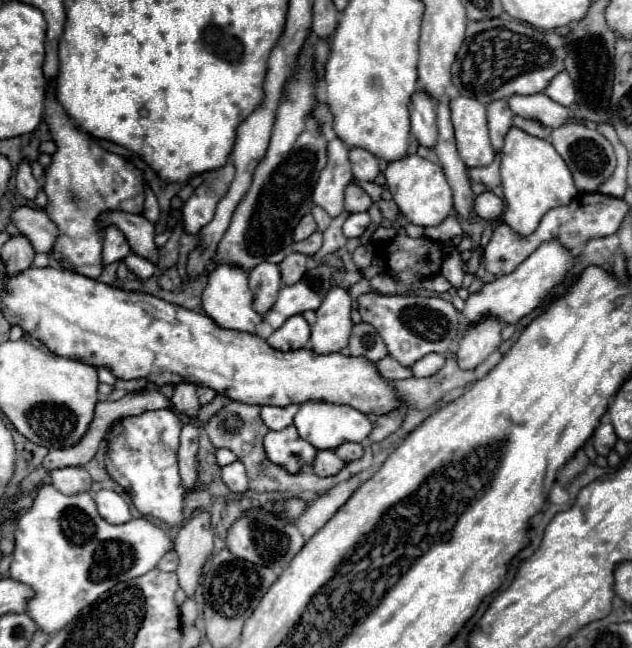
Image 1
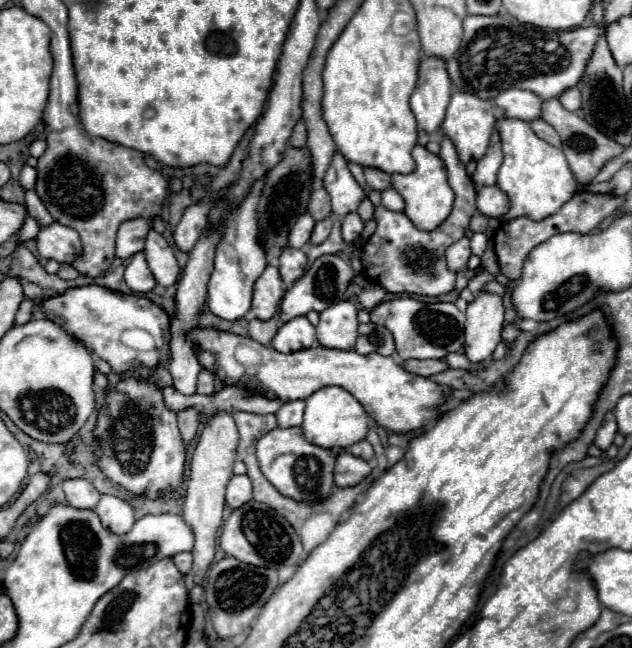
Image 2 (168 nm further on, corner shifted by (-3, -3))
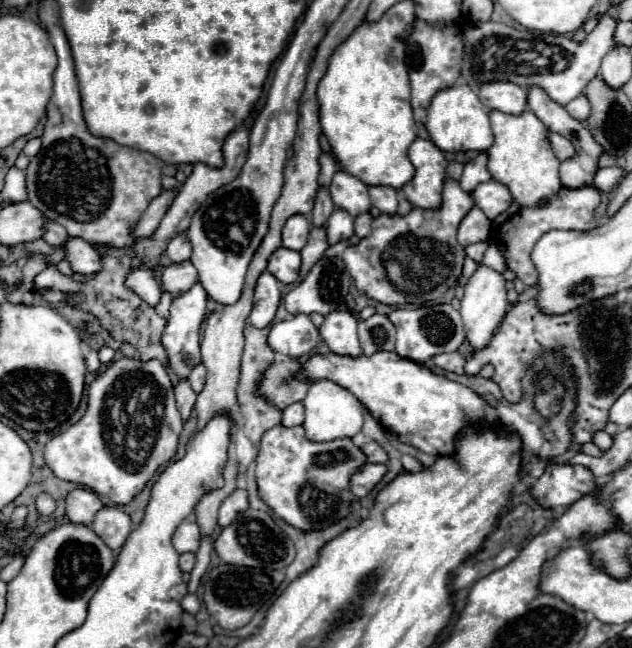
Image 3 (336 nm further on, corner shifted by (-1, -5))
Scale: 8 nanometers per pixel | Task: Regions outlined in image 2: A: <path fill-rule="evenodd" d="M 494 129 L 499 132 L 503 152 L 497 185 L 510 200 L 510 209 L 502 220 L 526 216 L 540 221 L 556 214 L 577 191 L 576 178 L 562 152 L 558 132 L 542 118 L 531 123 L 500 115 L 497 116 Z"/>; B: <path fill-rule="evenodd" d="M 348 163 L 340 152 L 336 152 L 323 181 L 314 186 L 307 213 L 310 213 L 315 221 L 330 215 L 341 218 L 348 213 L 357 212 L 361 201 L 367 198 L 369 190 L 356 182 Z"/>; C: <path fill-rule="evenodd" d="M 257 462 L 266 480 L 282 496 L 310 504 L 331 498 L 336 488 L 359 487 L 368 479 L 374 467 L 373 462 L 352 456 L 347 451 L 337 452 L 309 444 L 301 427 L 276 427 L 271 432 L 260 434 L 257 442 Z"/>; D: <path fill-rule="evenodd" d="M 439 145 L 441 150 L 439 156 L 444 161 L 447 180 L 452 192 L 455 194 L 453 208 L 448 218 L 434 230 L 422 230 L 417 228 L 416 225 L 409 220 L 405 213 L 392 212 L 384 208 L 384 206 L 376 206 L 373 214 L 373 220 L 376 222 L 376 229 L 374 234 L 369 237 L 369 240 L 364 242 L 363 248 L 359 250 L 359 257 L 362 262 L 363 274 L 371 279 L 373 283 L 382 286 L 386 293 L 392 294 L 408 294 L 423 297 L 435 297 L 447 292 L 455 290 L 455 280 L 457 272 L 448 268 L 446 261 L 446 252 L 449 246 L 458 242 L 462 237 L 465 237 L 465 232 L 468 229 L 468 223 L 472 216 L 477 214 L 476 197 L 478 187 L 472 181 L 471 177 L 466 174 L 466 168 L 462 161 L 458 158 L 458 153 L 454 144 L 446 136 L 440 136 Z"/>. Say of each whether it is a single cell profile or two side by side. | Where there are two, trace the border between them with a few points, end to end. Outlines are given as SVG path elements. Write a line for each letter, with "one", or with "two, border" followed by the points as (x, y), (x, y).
A: two, border (531, 123), (531, 129), (542, 139), (560, 148)
B: two, border (320, 183), (329, 196), (331, 214)
C: two, border (338, 452), (333, 470), (333, 481), (336, 487)
D: one

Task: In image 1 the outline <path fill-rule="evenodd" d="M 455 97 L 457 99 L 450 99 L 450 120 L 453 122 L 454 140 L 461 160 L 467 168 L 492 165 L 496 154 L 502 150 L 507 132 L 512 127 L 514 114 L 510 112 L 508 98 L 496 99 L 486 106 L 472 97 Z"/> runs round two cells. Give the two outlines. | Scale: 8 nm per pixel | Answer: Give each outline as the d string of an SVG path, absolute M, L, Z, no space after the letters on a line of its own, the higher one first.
M455 97L450 99L450 120L461 160L467 168L492 165L497 153L491 145L486 105L472 97Z
M508 98L496 99L486 108L491 145L496 153L500 153L505 136L512 127L514 114L510 112Z

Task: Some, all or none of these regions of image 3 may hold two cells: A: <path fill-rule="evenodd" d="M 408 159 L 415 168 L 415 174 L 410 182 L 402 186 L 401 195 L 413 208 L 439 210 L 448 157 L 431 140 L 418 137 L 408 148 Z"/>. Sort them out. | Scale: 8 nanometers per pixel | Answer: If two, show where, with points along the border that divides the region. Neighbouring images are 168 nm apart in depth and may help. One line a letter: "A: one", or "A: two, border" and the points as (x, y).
A: one

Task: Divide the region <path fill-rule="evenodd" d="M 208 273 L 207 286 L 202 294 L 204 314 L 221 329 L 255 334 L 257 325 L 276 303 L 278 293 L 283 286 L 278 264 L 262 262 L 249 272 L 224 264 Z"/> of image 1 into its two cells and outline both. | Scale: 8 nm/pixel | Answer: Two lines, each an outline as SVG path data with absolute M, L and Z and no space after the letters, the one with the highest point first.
M259 263L248 272L248 286L253 294L252 309L264 316L276 303L283 286L278 264Z
M224 264L215 267L208 273L207 286L202 294L204 314L221 329L255 334L257 325L263 321L264 316L252 309L253 294L248 286L248 271Z

